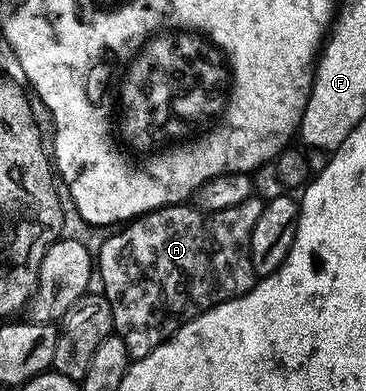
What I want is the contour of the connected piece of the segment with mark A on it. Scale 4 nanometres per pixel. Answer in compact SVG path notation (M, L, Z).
M252 196L241 200L241 204L233 204L233 208L213 210L210 212L204 212L191 204L163 206L159 210L151 210L147 214L141 214L138 218L131 219L122 228L111 232L116 232L116 234L106 235L102 239L100 250L97 253L97 273L101 276L101 280L104 281L102 293L109 300L111 325L114 333L127 345L128 355L132 359L144 358L149 352L153 352L153 348L157 348L167 338L172 338L177 332L177 328L181 328L189 320L201 316L201 312L205 312L209 308L213 308L222 302L239 298L242 294L248 294L255 286L257 275L251 263L251 237L253 236L253 224L257 224L257 216L261 216L264 205L264 199L261 200L258 196Z

